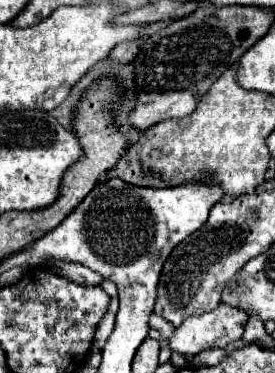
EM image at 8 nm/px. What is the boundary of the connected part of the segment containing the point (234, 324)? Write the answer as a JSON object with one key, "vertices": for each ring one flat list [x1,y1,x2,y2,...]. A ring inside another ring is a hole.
{"vertices":[[221,303,213,311,185,319,185,323,167,339,167,345,173,353,181,353,185,357,197,355,205,349,225,347,243,337,247,319,249,315,245,311]]}

